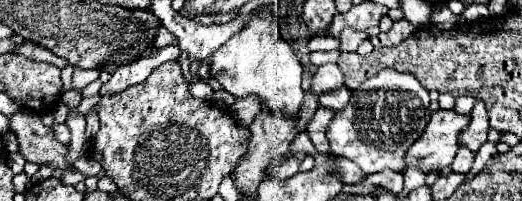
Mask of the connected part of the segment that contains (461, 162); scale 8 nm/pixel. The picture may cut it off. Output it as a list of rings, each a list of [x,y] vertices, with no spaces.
[[[460,148],[456,152],[456,158],[454,158],[450,170],[458,172],[458,174],[468,174],[470,168],[472,168],[472,164],[474,164],[474,154],[470,150],[466,150],[466,148]]]

